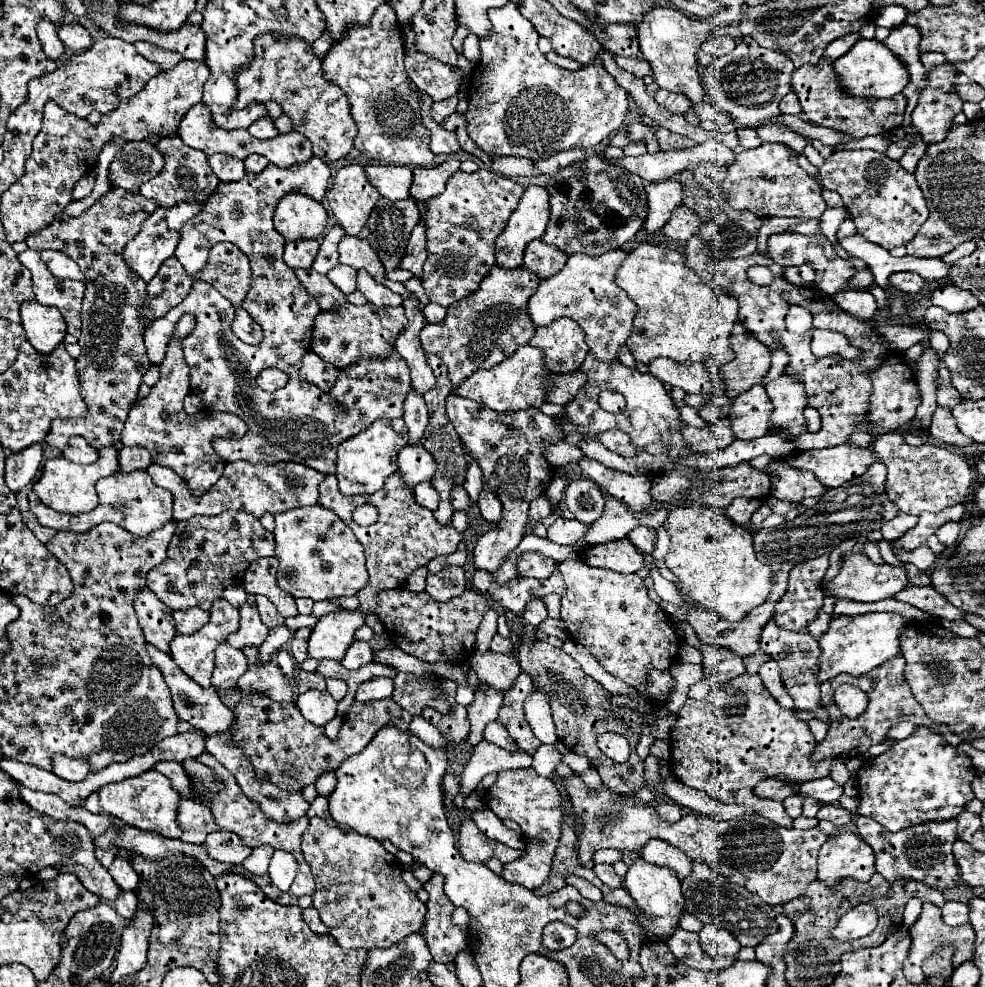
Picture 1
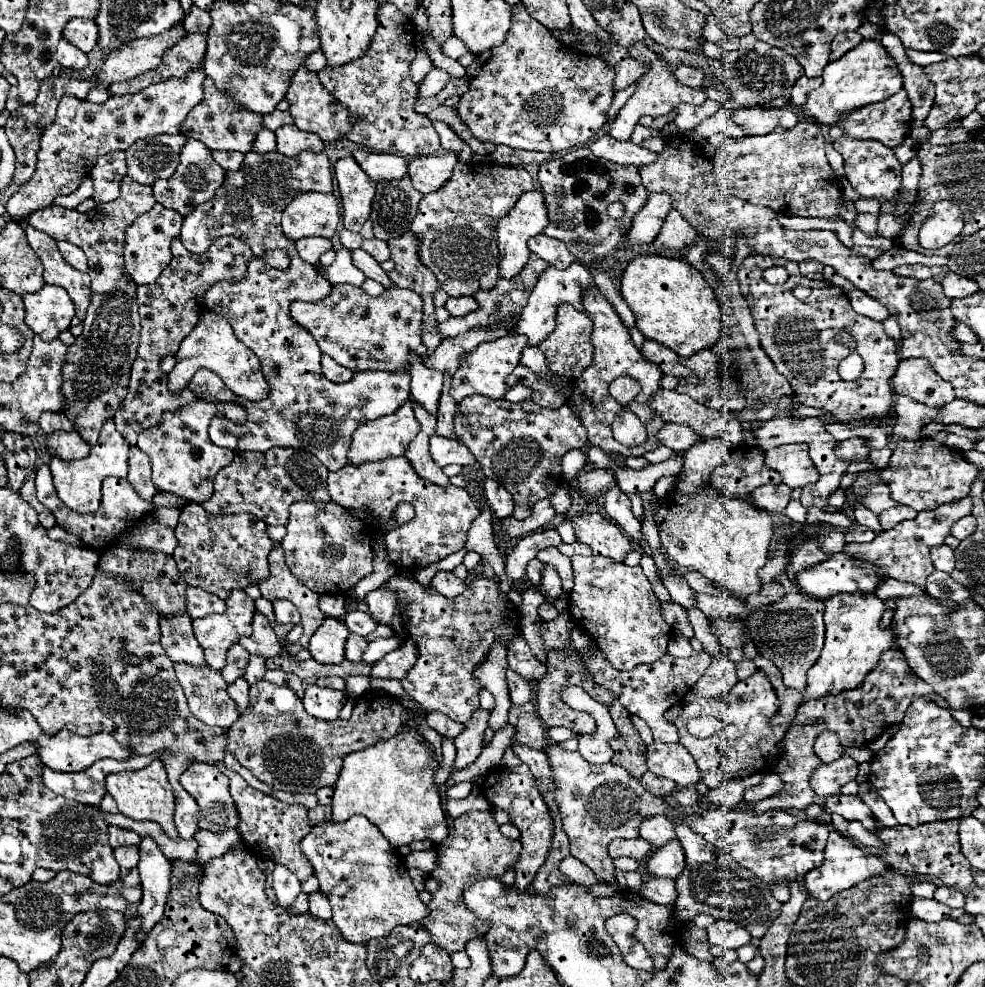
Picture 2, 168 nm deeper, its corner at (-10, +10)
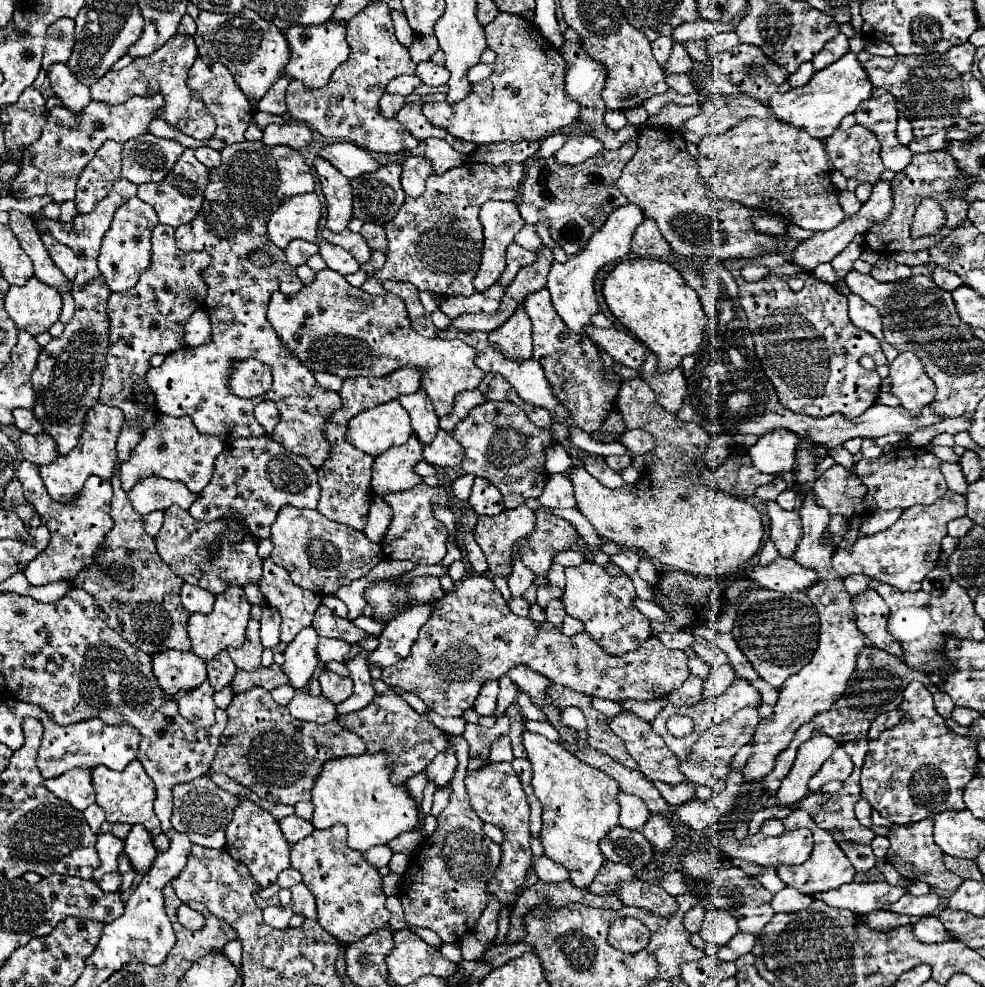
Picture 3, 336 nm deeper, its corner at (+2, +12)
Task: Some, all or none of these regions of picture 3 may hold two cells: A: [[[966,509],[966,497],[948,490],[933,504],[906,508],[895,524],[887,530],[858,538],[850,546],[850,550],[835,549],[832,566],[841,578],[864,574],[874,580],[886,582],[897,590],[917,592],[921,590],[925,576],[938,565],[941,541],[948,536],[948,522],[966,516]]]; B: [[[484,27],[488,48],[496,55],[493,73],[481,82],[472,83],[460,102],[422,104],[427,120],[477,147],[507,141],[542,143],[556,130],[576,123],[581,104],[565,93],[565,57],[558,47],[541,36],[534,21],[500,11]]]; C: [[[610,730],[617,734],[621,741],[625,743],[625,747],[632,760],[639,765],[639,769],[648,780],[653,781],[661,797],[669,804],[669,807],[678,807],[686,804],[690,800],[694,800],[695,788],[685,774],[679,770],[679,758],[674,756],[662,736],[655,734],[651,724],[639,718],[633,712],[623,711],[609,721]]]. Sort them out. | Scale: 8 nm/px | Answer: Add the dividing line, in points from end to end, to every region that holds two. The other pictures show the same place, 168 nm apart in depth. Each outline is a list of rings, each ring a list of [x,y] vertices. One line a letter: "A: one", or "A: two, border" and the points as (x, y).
A: one
B: one
C: two, border (653, 781), (658, 780), (671, 784), (689, 782)

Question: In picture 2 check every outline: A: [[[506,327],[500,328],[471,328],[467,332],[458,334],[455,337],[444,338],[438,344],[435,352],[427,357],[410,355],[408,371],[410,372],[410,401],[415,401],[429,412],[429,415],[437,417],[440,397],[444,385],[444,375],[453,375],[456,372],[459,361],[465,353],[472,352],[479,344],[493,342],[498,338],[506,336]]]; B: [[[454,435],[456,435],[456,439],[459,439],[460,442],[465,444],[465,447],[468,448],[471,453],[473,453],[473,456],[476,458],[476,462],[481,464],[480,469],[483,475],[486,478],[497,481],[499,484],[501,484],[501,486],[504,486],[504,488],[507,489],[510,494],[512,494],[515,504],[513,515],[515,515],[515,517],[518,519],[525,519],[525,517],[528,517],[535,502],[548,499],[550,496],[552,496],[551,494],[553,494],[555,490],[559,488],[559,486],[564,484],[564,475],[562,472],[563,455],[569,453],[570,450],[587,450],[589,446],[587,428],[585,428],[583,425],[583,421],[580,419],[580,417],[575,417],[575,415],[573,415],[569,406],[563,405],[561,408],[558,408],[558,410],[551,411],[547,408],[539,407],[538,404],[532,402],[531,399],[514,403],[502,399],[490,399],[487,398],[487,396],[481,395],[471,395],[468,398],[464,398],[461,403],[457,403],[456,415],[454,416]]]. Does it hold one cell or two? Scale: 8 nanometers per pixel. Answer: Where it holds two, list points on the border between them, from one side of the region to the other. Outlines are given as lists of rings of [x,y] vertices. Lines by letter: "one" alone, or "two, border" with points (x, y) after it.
A: two, border (422, 357), (420, 360), (427, 367), (439, 371), (443, 375)
B: one

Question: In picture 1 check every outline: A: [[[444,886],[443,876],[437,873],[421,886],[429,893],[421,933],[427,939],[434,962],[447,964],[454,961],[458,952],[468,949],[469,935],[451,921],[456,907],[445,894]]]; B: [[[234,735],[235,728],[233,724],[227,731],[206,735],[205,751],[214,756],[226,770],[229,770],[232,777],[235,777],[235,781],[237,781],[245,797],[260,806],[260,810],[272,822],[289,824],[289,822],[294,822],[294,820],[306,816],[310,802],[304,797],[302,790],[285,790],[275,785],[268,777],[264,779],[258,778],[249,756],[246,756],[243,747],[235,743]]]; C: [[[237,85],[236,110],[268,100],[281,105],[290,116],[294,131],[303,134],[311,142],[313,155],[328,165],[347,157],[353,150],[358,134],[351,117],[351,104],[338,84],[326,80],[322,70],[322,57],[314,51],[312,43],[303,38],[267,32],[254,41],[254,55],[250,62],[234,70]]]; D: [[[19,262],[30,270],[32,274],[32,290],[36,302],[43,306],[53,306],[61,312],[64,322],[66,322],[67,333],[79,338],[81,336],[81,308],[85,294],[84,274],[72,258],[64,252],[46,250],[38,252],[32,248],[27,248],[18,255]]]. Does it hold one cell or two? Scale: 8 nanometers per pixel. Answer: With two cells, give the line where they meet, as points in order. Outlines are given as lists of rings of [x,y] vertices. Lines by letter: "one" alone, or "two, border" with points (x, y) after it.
A: one
B: one
C: one
D: two, border (40, 253), (41, 261), (57, 278), (83, 281)

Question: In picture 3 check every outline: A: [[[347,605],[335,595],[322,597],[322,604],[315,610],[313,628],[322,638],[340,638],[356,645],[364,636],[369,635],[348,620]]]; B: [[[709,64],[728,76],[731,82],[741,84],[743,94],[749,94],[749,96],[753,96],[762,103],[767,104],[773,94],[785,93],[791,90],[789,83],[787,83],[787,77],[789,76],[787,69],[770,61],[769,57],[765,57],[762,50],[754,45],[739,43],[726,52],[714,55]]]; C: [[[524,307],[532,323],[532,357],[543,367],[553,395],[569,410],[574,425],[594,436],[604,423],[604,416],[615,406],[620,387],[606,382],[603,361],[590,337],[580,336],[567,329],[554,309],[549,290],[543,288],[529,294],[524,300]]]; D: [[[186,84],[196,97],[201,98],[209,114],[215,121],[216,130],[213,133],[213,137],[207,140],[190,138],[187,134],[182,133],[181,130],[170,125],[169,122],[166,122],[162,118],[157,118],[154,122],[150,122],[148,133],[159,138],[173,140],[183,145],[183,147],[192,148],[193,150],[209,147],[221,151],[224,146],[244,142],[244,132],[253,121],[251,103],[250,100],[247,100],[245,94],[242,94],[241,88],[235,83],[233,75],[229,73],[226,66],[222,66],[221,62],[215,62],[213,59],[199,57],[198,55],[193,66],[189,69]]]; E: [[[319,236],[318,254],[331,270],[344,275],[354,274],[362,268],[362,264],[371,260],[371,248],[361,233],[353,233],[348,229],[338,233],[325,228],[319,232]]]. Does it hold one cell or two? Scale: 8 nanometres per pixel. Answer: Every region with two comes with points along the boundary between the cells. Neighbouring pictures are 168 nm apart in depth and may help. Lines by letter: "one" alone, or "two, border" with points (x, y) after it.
A: two, border (322, 604), (324, 603), (337, 615), (346, 619)
B: one
C: one
D: one
E: two, border (321, 240), (323, 239), (343, 247), (361, 264)

